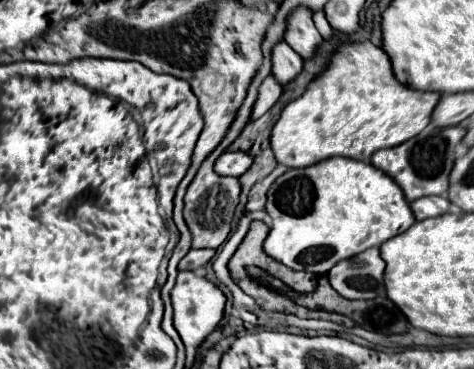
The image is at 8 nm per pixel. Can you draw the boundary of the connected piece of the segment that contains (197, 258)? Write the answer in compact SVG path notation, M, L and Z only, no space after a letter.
M189 250L181 262L179 262L179 270L197 270L201 266L205 266L211 258L215 256L215 250Z

